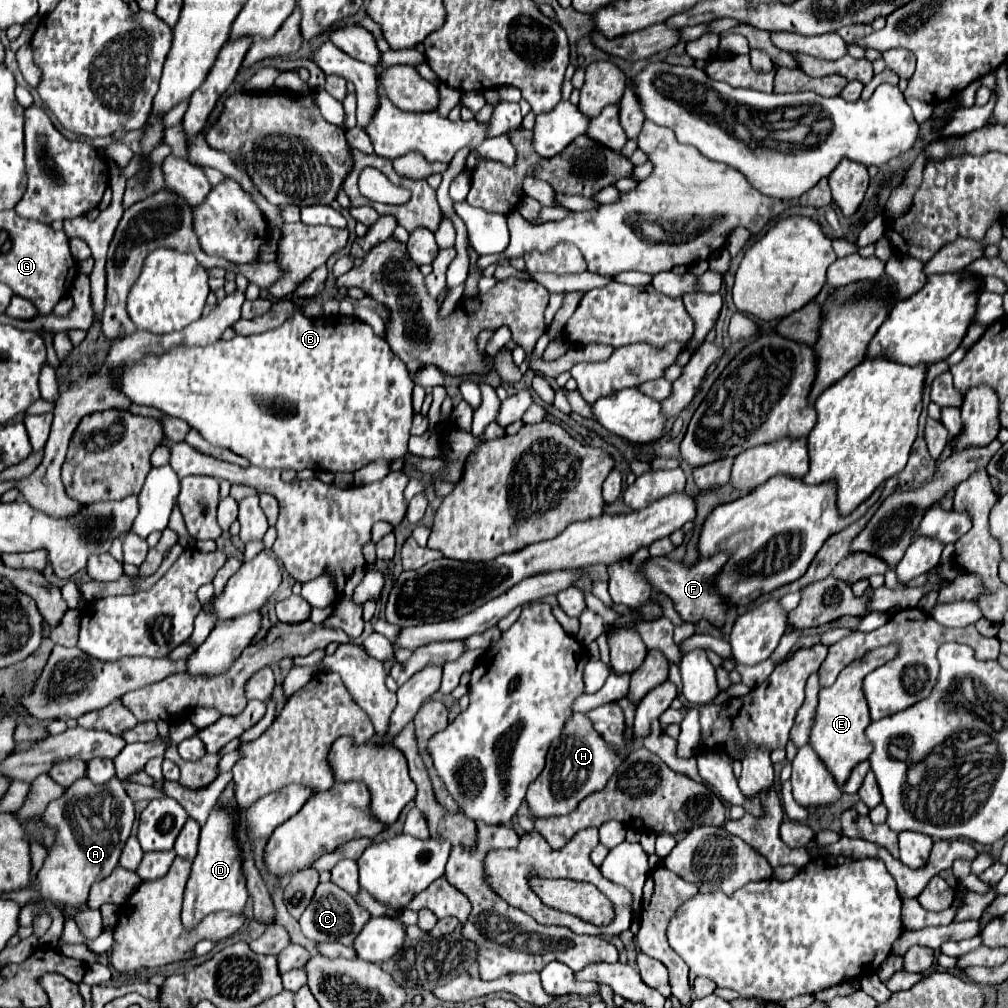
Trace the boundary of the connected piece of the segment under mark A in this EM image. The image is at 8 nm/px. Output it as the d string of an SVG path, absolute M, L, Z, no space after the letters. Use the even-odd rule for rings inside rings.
M79 778L79 782L65 788L59 798L49 802L43 814L43 822L55 830L55 840L53 850L47 852L43 868L37 874L41 894L67 908L85 906L89 888L107 878L117 866L121 850L131 834L133 820L133 800L117 778L111 778L101 786L89 782L89 778Z

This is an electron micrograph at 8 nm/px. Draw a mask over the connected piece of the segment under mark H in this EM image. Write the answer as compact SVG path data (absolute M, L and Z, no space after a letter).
M573 714L557 742L549 748L545 770L537 776L535 782L531 782L527 790L531 814L535 818L569 814L585 796L603 790L619 764L621 756L603 742L603 738L591 728L591 722L583 714Z

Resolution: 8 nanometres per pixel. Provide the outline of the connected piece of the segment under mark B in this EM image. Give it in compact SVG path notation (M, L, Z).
M295 304L295 312L275 330L263 332L263 334L255 334L255 336L235 336L227 342L215 342L211 346L205 348L187 348L187 346L179 346L179 348L171 348L169 352L163 352L161 356L153 356L147 354L143 360L139 362L123 362L117 368L109 368L107 372L117 370L117 386L119 390L133 402L133 404L141 404L141 406L153 406L173 418L181 418L185 420L191 428L195 428L197 432L201 432L201 436L211 442L213 446L221 446L227 448L243 458L247 458L253 466L259 468L267 468L267 470L305 470L311 468L315 472L355 472L359 468L363 468L369 462L375 462L379 458L387 458L387 460L397 460L401 456L405 456L407 452L407 442L409 442L409 428L411 428L411 420L413 420L413 408L411 408L411 392L413 392L413 380L405 368L405 364L401 362L399 356L395 356L389 350L389 344L385 342L385 338L377 336L373 332L373 328L353 316L319 316L319 318L307 318L301 310L301 304Z

